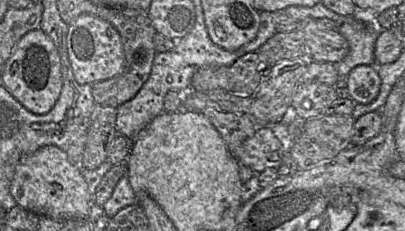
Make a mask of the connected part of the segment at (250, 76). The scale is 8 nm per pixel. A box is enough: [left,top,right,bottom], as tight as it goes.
[191,52,268,97]

